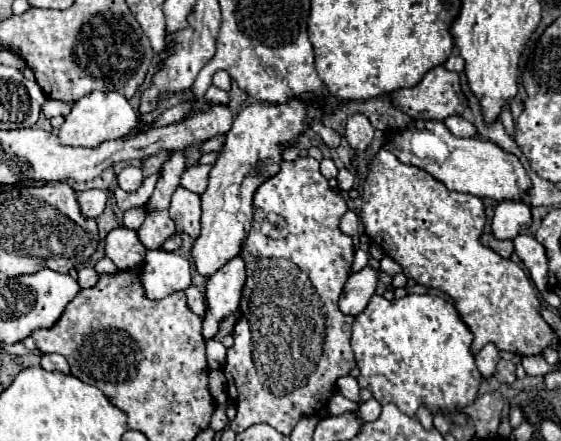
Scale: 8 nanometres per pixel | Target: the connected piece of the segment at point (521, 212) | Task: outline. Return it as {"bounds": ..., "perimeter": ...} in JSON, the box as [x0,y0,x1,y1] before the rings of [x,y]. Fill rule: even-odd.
{"bounds":[493,202,531,238],"perimeter":[[[501,202],[495,208],[493,216],[493,234],[495,238],[515,238],[525,228],[531,226],[531,208],[523,202]]]}

